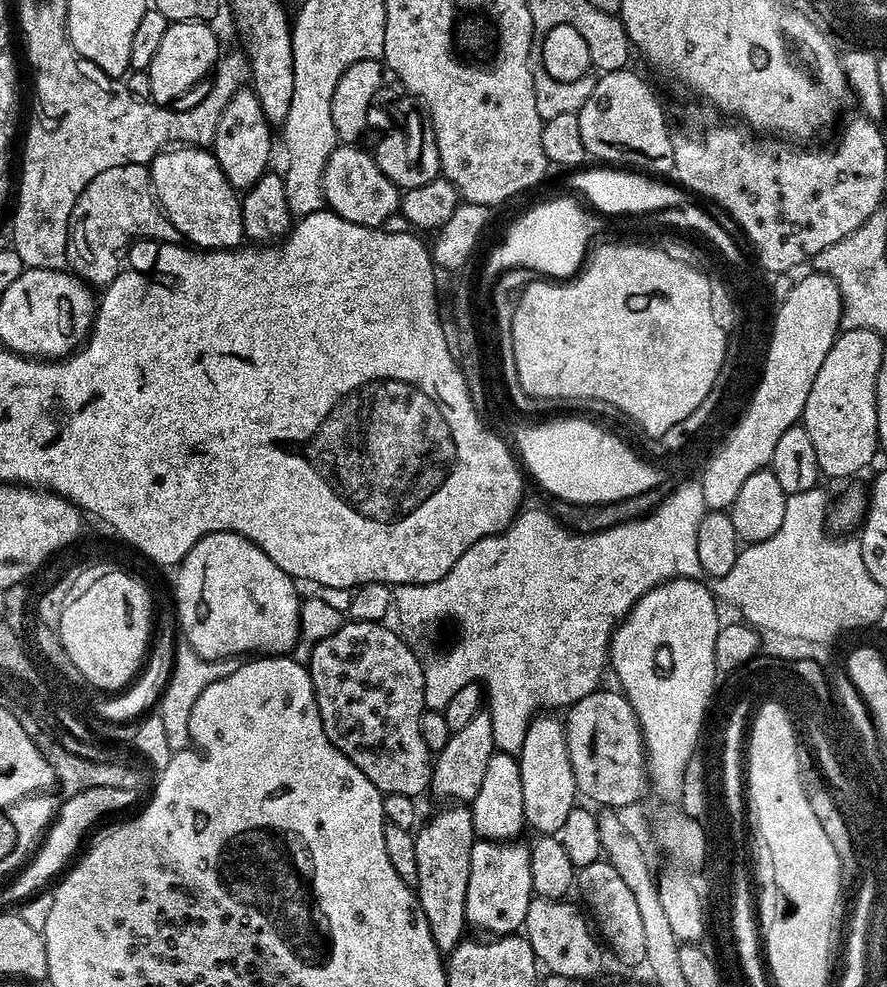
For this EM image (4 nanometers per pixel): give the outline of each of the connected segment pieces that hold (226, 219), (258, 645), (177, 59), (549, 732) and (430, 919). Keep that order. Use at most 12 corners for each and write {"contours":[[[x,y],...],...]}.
{"contours":[[[168,148],[157,203],[205,251],[243,243],[239,193],[209,149]],[[236,532],[176,572],[176,620],[202,658],[288,654],[298,584]],[[169,23],[147,71],[151,103],[171,105],[222,55],[211,27]],[[537,714],[518,753],[524,823],[558,834],[578,793],[564,725]],[[472,810],[415,833],[420,911],[441,954],[465,939]]]}

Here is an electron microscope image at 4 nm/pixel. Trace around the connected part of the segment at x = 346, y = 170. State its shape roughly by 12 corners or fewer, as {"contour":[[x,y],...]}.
{"contour":[[340,144],[322,174],[324,203],[379,228],[401,189],[375,155]]}

